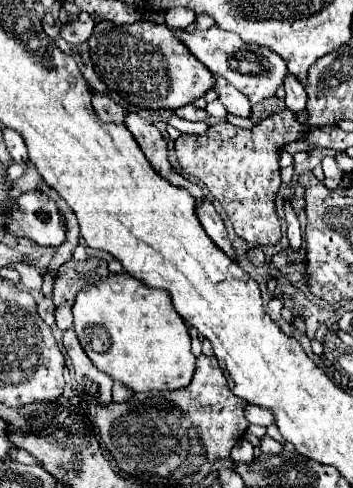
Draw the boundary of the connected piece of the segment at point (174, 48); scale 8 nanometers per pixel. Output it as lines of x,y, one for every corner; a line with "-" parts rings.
140,19
132,25
112,25
108,21
98,21
92,31
92,37
88,39
88,45
90,45
90,59
104,85
134,107
178,109
202,97
216,83
214,75
206,67
202,67
202,63
198,63
198,59
194,59
194,55
190,55
190,51
186,51
186,47
182,47
178,39
174,39
174,33
166,25
158,27
156,23
150,23
146,19

